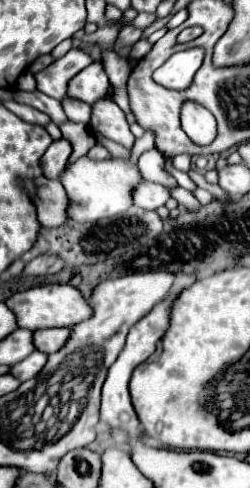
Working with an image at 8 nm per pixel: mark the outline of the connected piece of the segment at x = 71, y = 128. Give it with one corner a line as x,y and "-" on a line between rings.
66,120
62,126
58,126
62,136
66,140
72,142
72,156
70,156
70,162
74,162
76,158
84,156
94,144
96,144
96,136
94,132
90,130
90,124
80,124
80,122
70,122

